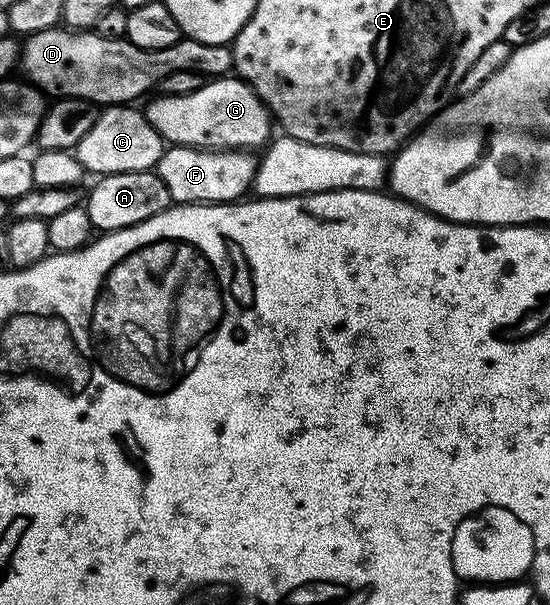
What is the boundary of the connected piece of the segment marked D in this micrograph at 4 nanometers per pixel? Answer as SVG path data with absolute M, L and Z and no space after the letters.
M53 27L27 34L23 38L22 48L18 53L18 65L29 82L37 89L53 98L77 97L83 101L107 107L135 102L135 97L143 95L147 89L155 90L160 80L174 71L195 69L209 71L228 71L232 69L232 50L228 45L204 45L200 41L181 39L165 49L139 49L133 41L119 37L104 37L95 31L73 31L67 27Z

